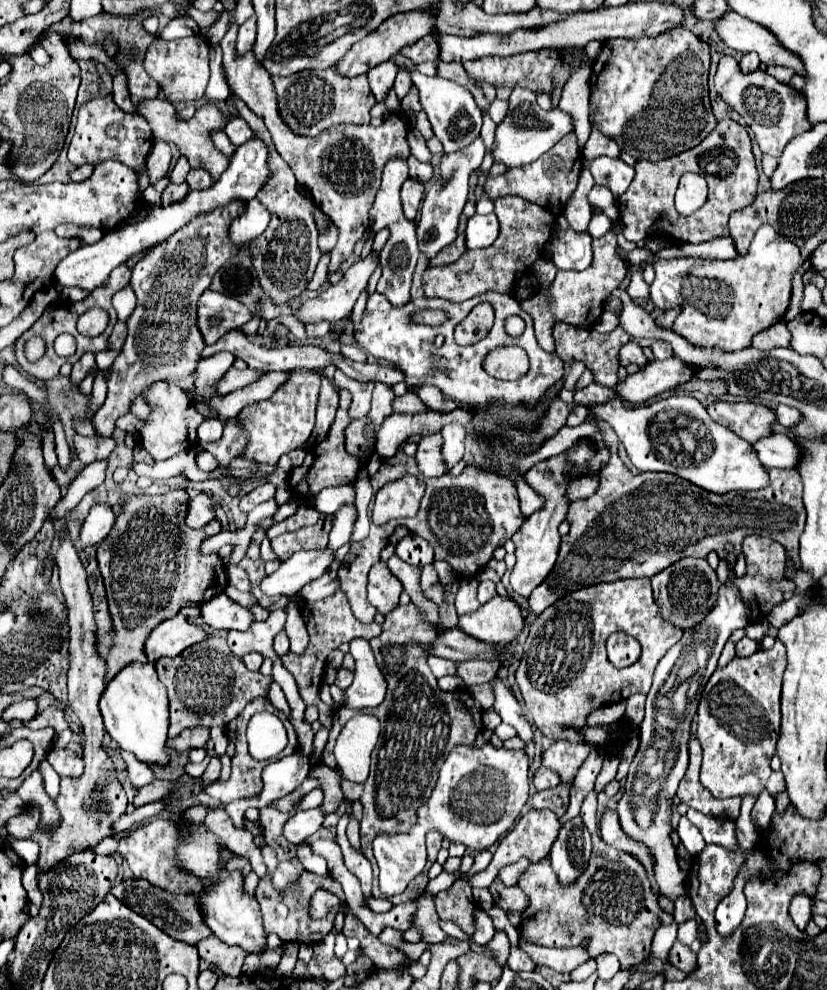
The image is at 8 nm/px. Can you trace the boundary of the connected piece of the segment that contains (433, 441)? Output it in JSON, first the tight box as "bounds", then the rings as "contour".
{"bounds":[415,434,445,478],"contour":[[[431,434],[423,442],[419,442],[419,450],[415,458],[423,476],[427,478],[443,476],[445,466],[441,460],[441,438],[437,434]]]}

